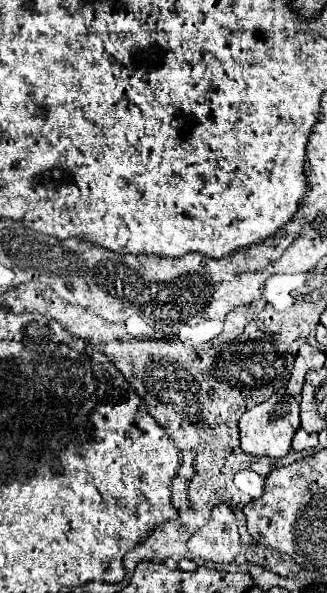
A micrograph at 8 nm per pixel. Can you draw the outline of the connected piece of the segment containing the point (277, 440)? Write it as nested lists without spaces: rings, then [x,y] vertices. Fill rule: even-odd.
[[[288,393],[272,395],[264,403],[248,409],[240,417],[240,447],[252,455],[266,455],[266,457],[284,457],[290,451],[290,443],[294,433],[300,427],[300,403],[296,397]]]

